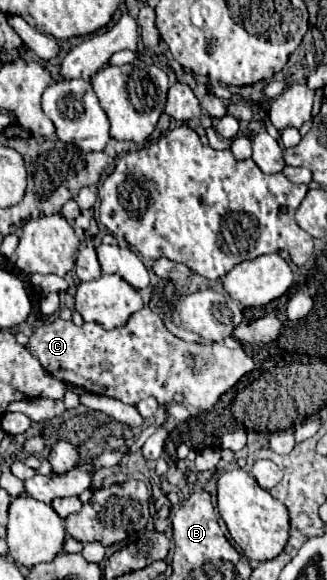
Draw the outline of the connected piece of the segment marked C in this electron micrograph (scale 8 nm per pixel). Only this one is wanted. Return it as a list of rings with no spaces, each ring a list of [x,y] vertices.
[[[149,307],[137,311],[125,327],[113,331],[105,331],[97,323],[77,327],[55,319],[33,331],[27,349],[63,383],[79,385],[89,393],[109,395],[129,405],[137,405],[147,397],[169,403],[175,393],[183,393],[189,405],[209,411],[225,391],[253,369],[253,359],[243,349],[227,349],[217,343],[199,345],[175,337]]]

